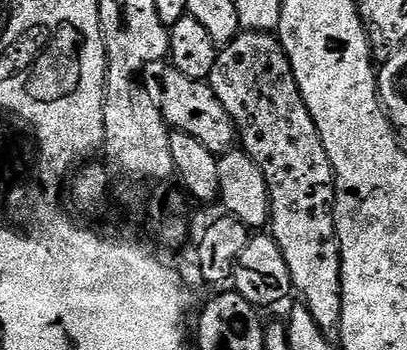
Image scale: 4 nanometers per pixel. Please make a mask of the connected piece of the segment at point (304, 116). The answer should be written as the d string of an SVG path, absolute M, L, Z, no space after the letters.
M241 30L233 43L219 48L207 82L232 118L239 146L266 177L270 234L282 249L293 292L300 294L299 302L323 331L335 332L342 317L336 178L279 38L266 31Z

